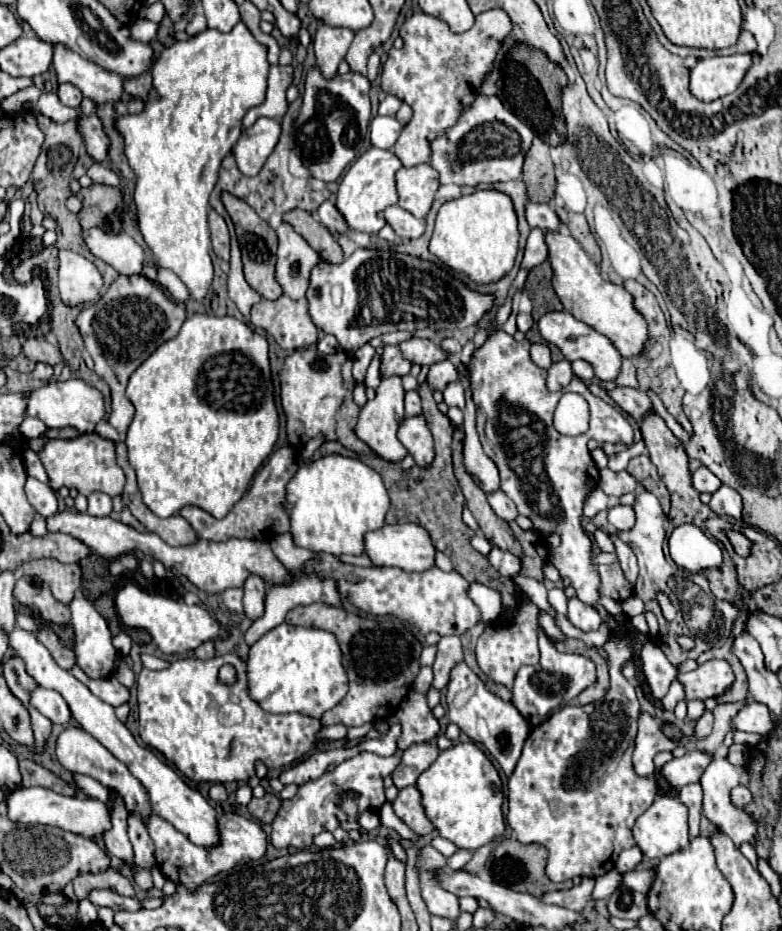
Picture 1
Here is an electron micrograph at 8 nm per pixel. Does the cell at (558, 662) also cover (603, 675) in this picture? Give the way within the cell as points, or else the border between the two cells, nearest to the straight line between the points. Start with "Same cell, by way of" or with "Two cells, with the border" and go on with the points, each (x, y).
Two cells, with the border (575, 702), (576, 698), (587, 687), (594, 685), (597, 680), (596, 665), (585, 656)

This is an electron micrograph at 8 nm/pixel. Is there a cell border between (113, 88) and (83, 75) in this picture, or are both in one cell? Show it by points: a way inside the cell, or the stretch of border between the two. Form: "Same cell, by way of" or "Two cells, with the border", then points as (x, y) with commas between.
Same cell, by way of (98, 81)

